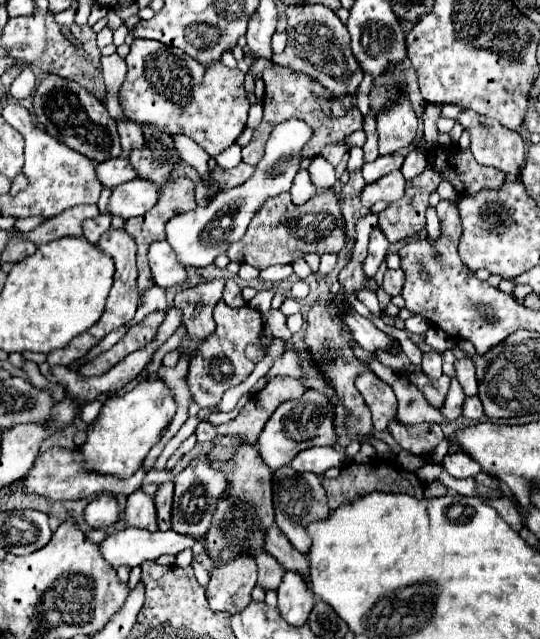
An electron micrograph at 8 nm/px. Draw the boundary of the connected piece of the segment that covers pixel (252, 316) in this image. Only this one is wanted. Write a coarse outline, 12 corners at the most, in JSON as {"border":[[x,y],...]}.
{"border":[[214,307],[216,331],[190,363],[192,395],[246,381],[244,355],[262,335],[256,309]]}

